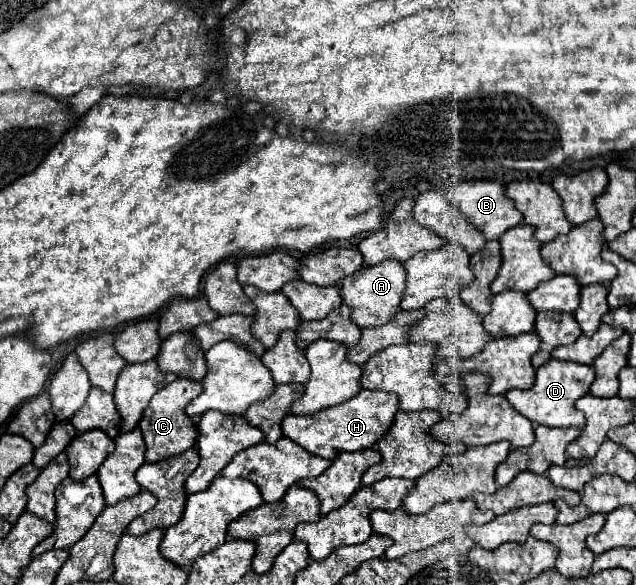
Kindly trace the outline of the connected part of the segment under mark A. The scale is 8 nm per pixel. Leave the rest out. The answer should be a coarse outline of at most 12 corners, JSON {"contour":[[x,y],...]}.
{"contour":[[399,260],[347,276],[341,298],[359,328],[399,312],[407,270]]}

